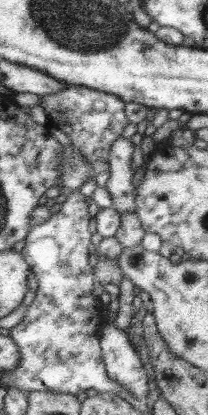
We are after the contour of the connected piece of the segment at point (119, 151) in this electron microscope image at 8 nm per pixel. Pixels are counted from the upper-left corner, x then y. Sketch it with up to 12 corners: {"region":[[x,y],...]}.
{"region":[[120,136],[110,150],[104,186],[118,213],[136,212],[131,157]]}

